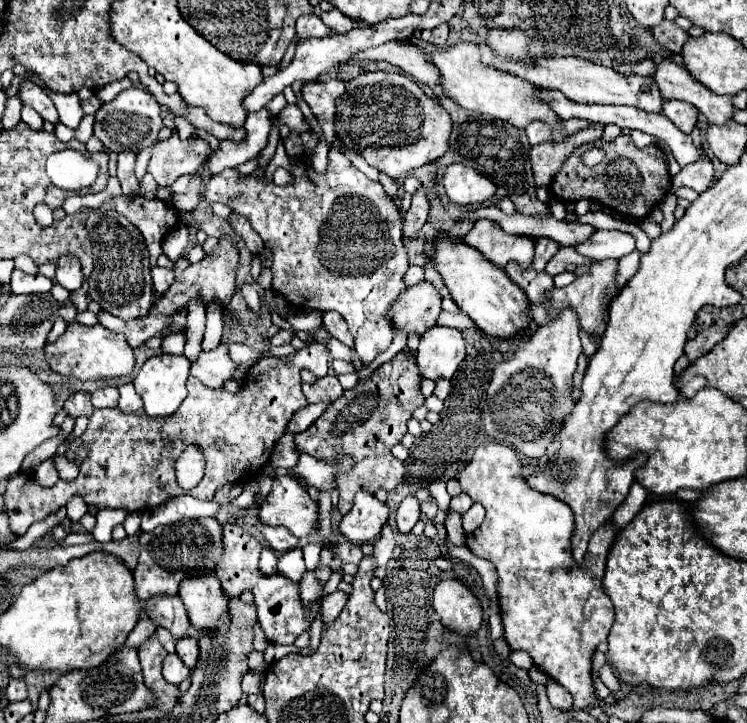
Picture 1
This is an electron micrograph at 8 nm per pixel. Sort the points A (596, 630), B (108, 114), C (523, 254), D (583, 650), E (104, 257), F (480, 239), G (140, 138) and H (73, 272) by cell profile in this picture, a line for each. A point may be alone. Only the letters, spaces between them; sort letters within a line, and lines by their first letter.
A D
B G
C F
E
H

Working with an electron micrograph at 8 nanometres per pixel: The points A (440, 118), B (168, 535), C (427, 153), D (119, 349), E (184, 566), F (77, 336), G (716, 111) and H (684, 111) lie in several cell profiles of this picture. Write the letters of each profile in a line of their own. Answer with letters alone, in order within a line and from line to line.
A C
B E
D F
G
H

